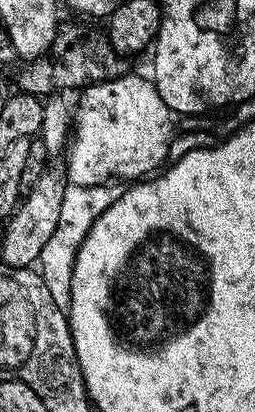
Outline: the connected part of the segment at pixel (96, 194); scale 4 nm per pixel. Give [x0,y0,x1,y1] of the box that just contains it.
[37,183,122,311]

